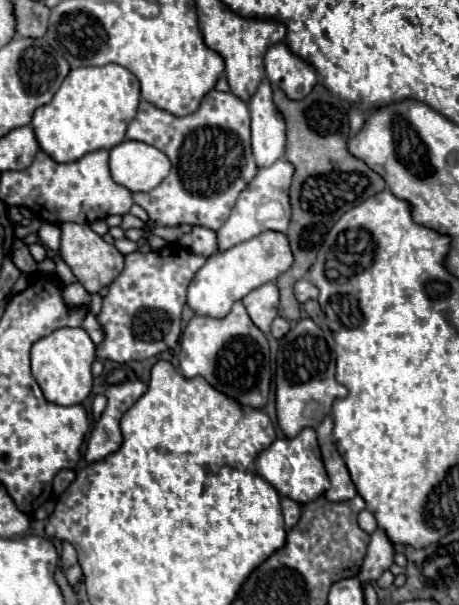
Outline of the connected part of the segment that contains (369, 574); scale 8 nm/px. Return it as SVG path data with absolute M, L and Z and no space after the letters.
M377 529L377 531L371 535L371 543L369 543L365 561L363 561L361 571L359 571L361 583L377 581L377 579L381 577L381 573L393 565L393 555L395 555L393 543L391 543L389 537L385 535L385 531Z

